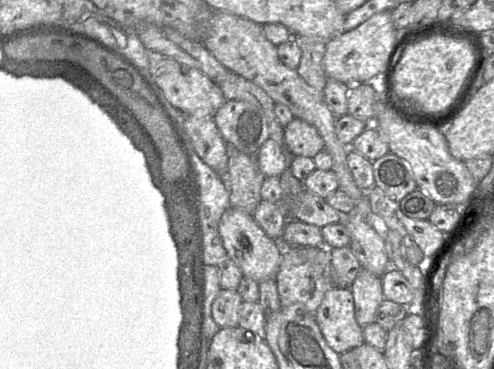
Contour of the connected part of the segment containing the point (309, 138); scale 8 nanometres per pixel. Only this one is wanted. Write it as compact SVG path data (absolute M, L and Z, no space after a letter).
M294 117L284 128L284 142L287 151L293 156L314 156L325 149L318 130L309 122Z

